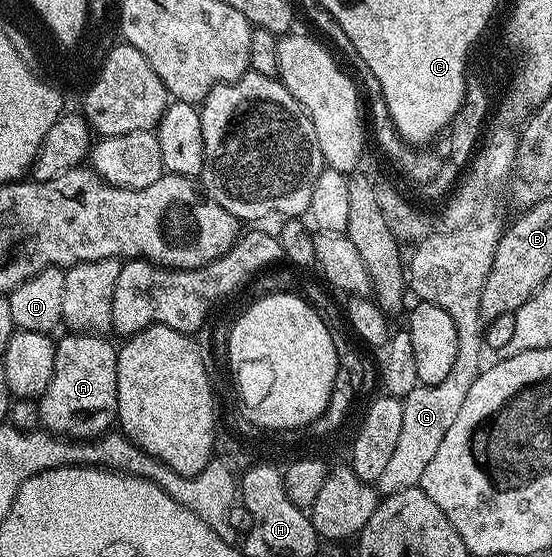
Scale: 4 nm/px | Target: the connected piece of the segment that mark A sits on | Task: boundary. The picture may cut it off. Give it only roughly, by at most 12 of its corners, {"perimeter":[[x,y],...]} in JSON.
{"perimeter":[[67,331],[41,427],[94,440],[118,419],[118,348]]}

